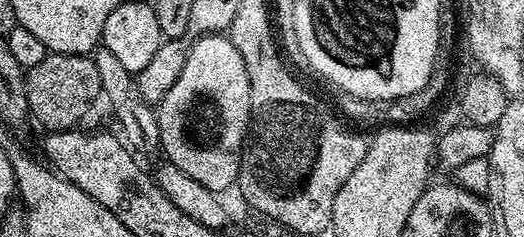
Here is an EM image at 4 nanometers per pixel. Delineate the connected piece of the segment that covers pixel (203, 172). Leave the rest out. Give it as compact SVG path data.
M223 33L197 37L188 46L181 75L158 103L156 120L160 126L159 149L164 150L163 157L167 161L182 168L182 172L186 172L190 180L198 180L202 188L225 192L231 186L233 189L240 177L240 156L244 153L251 117L252 85L238 48L234 48L232 41Z

